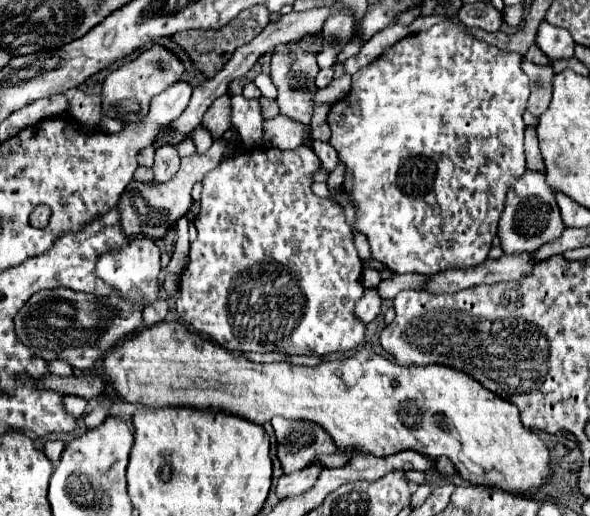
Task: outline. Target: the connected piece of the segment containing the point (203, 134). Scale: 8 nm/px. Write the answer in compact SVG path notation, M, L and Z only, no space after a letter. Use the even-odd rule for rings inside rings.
M197 127L191 135L189 135L193 141L195 141L195 145L197 145L197 153L203 153L203 151L207 151L209 147L211 147L211 135L203 129L203 127Z

